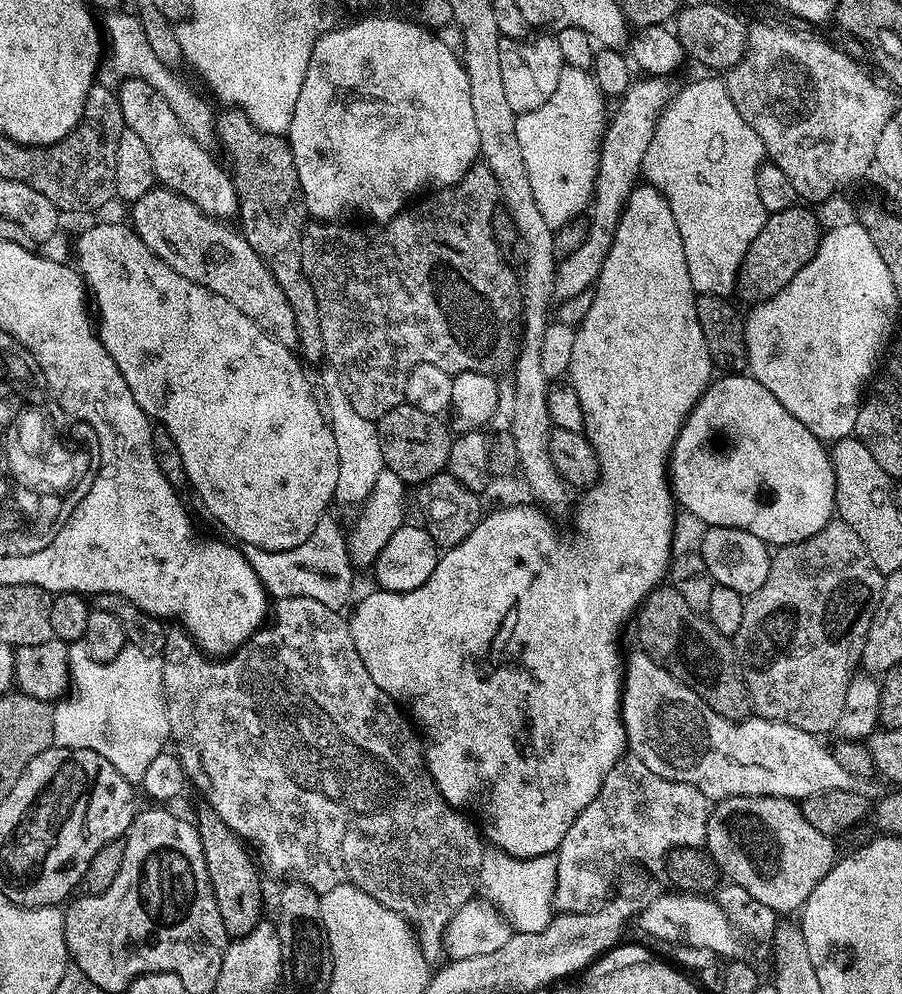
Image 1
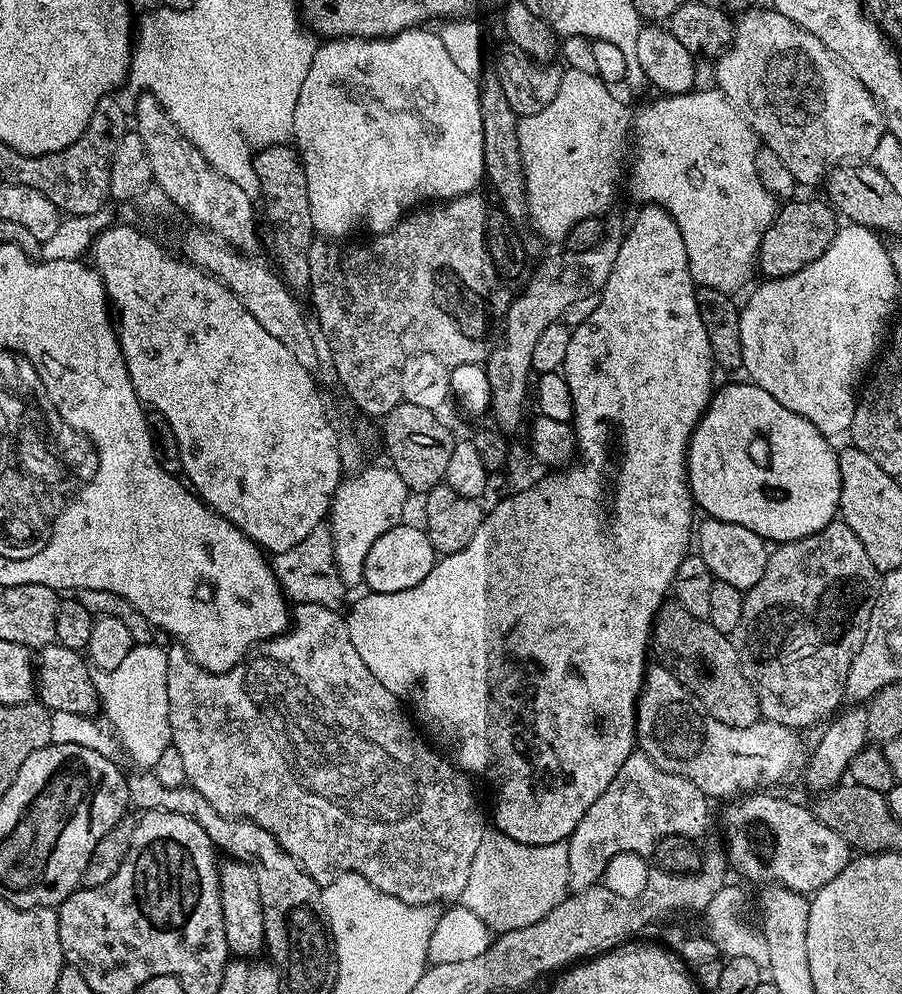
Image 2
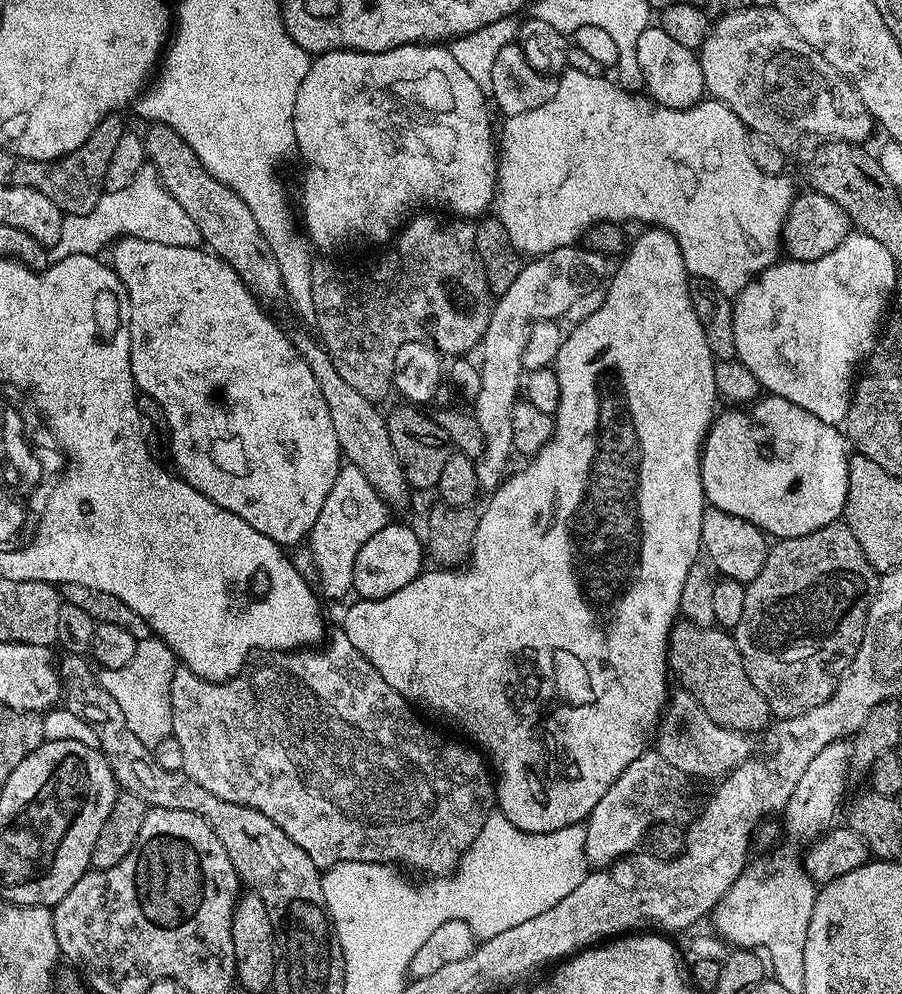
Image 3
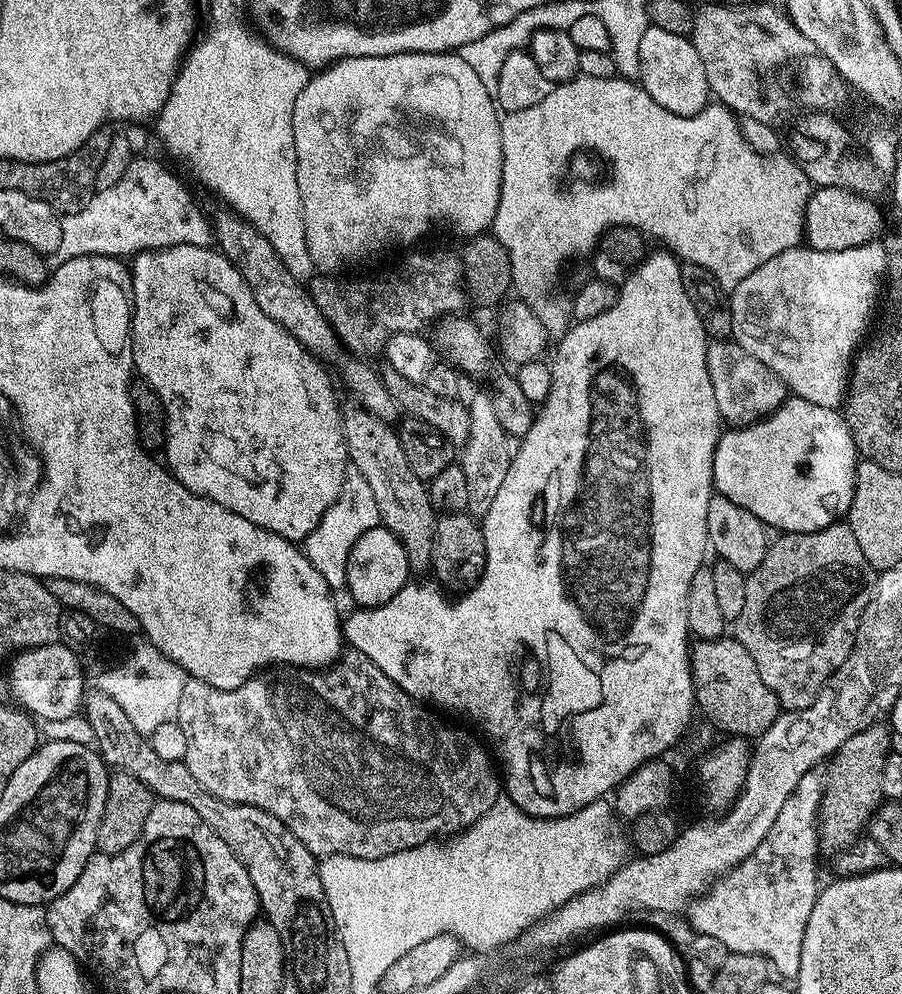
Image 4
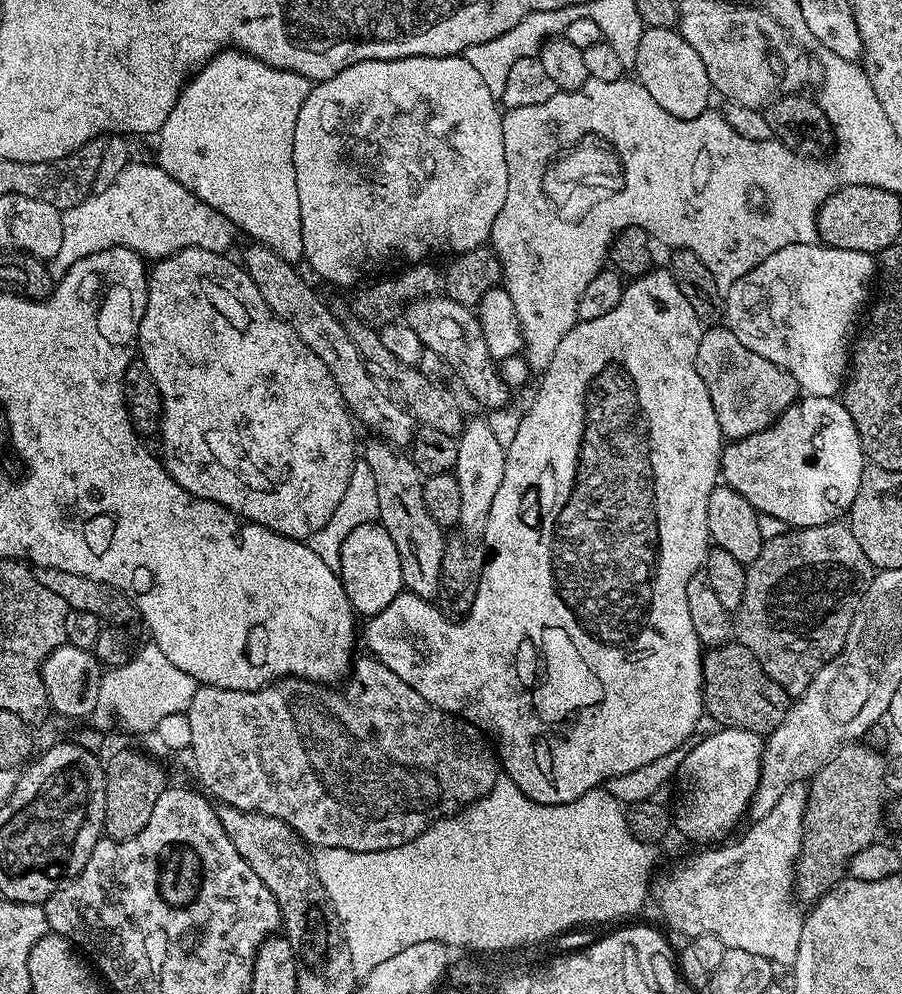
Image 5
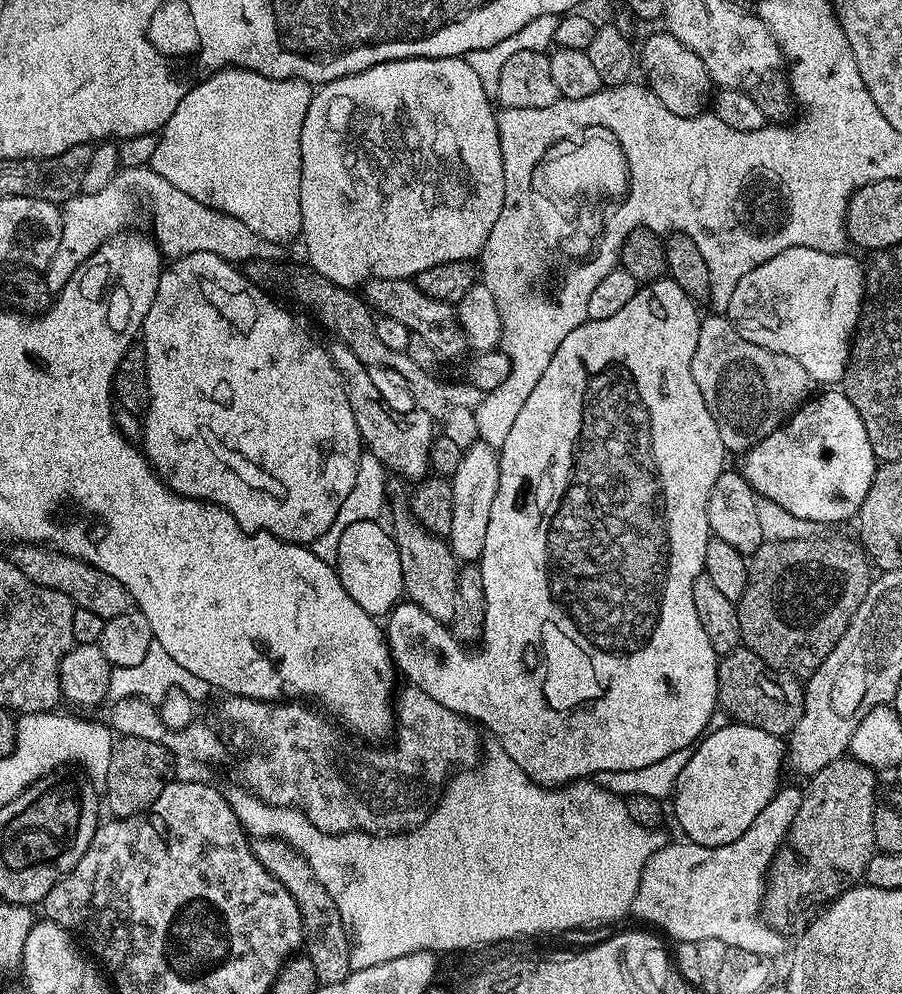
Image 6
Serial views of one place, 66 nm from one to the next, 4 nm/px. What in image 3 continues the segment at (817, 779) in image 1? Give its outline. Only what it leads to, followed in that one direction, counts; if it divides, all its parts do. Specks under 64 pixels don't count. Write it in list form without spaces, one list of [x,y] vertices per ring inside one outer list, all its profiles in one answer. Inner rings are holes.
[[[684,690],[669,697],[657,725],[657,738],[656,751],[666,758],[666,762],[677,766],[678,770],[695,779],[696,777],[721,779],[749,759],[754,750],[747,735],[718,726],[706,714],[701,704]]]

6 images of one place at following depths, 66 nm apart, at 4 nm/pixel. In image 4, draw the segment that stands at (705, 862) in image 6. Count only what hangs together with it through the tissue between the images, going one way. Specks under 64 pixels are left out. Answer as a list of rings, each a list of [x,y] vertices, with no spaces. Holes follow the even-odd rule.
[[[823,767],[802,774],[794,794],[786,798],[774,826],[770,826],[750,858],[730,869],[686,909],[693,933],[719,938],[729,952],[758,954],[772,960],[785,978],[798,974],[802,934],[806,934],[806,922],[810,922],[810,910],[814,910],[816,901],[816,855],[822,852],[820,803],[825,779]]]

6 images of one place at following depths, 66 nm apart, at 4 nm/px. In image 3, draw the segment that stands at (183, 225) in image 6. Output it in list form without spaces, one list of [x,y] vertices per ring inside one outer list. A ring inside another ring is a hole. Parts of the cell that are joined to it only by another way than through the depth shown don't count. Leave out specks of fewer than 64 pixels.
[[[145,166],[134,174],[132,181],[122,190],[105,191],[100,197],[98,206],[90,210],[90,214],[81,216],[65,215],[62,222],[62,234],[58,234],[58,242],[48,248],[49,261],[71,260],[73,258],[92,258],[100,251],[116,243],[122,236],[137,236],[150,242],[162,242],[166,246],[182,246],[195,248],[201,243],[198,226],[194,226],[190,214],[174,202],[170,190],[157,176],[155,168]]]

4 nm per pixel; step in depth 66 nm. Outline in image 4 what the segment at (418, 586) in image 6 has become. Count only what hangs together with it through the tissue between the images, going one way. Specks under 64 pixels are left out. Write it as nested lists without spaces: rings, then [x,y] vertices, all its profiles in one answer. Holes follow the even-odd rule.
[[[355,402],[343,405],[340,421],[351,467],[365,476],[378,506],[380,524],[390,529],[402,542],[409,569],[413,573],[427,573],[432,563],[431,539],[437,513],[433,509],[432,499],[428,497],[425,481],[420,480],[414,470],[410,470],[406,454],[402,454],[397,429],[389,421],[370,414],[370,410]]]

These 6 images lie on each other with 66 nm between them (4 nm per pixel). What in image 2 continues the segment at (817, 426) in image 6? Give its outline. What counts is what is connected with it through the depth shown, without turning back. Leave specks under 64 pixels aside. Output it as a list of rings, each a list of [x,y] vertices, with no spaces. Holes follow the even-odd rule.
[[[743,382],[744,384],[728,384],[725,388],[717,387],[713,391],[712,399],[708,401],[708,409],[702,414],[702,418],[696,423],[696,428],[692,432],[691,438],[688,440],[688,489],[692,491],[692,499],[695,507],[704,511],[705,517],[721,520],[722,522],[738,522],[738,526],[746,526],[746,530],[754,530],[754,534],[758,534],[766,542],[783,542],[786,540],[797,540],[798,538],[806,538],[810,534],[814,534],[818,530],[822,530],[822,526],[826,526],[830,521],[837,519],[838,509],[840,507],[840,475],[838,474],[838,452],[834,447],[833,441],[829,437],[821,434],[818,429],[810,423],[806,418],[802,418],[802,414],[794,414],[794,410],[786,410],[786,406],[782,406],[782,402],[778,402],[778,398],[774,398],[774,394],[766,394],[766,390],[762,390],[757,384],[751,382]]]

